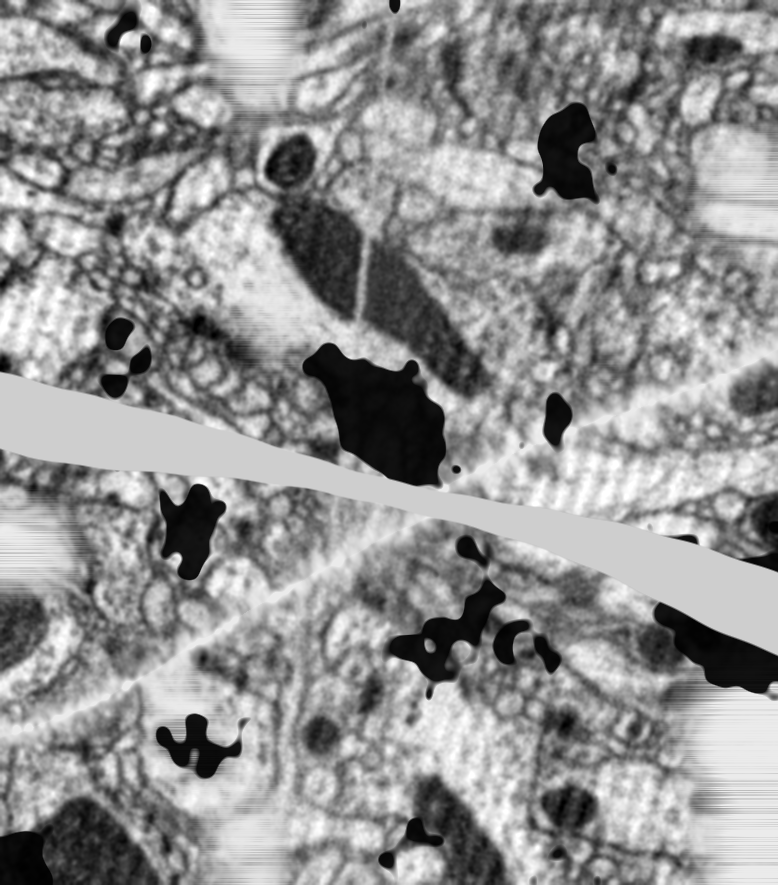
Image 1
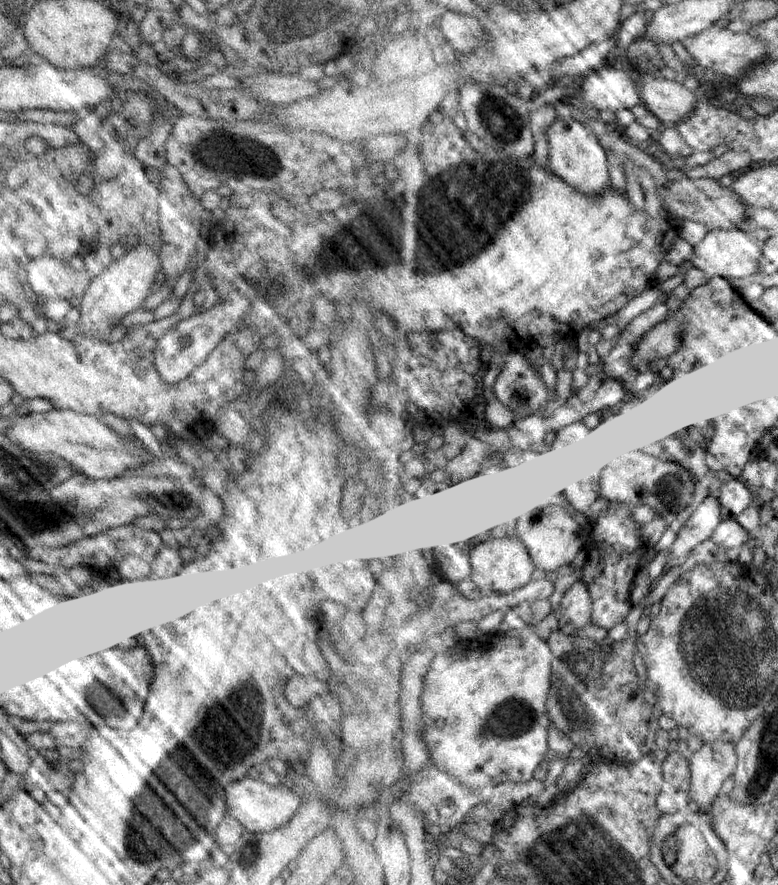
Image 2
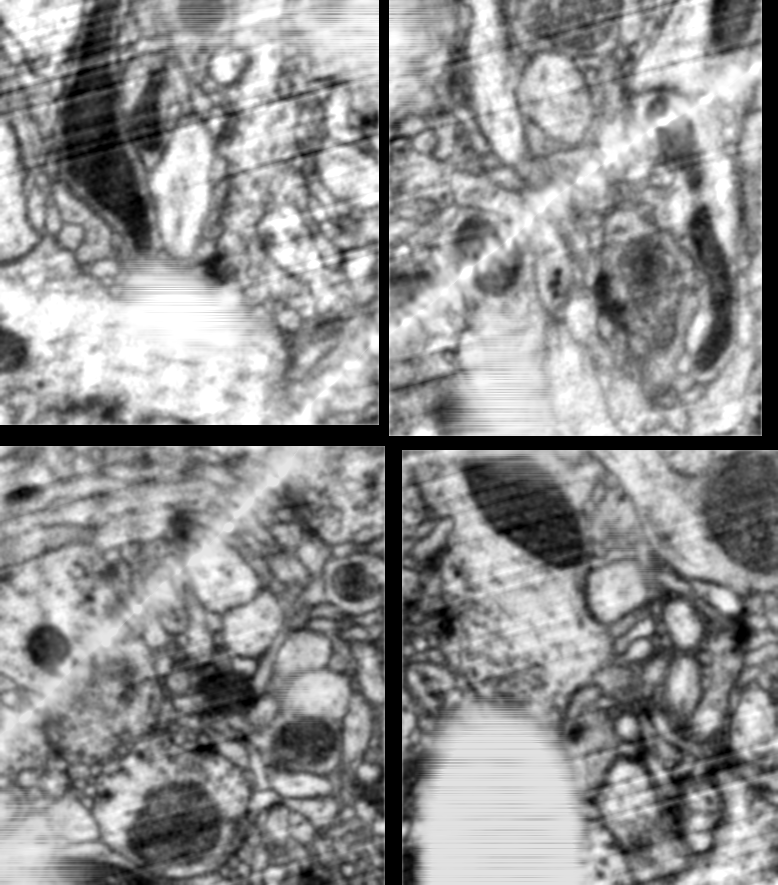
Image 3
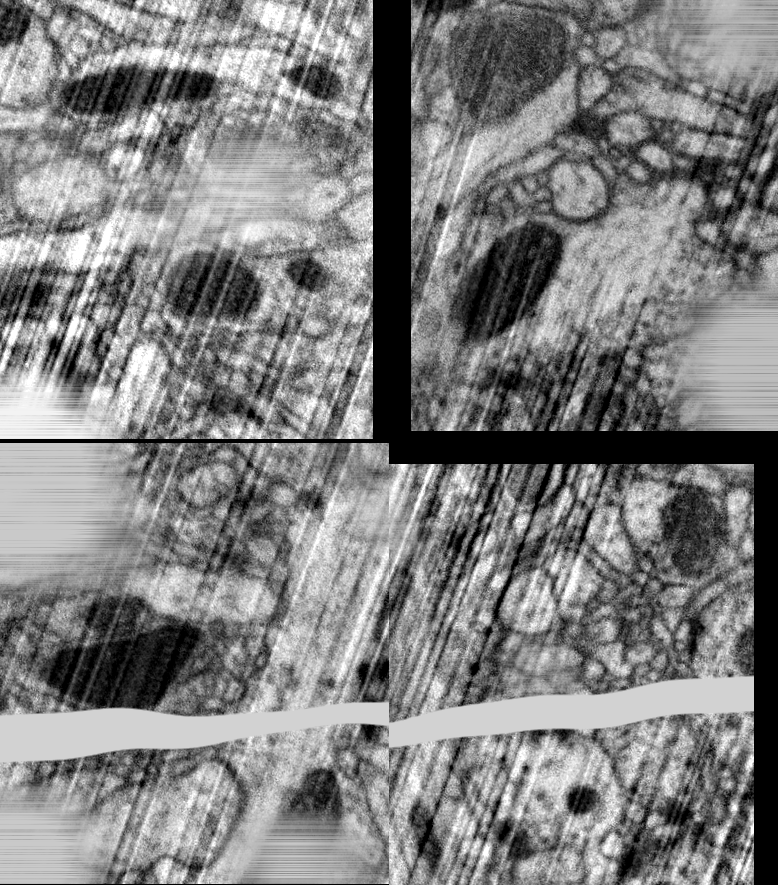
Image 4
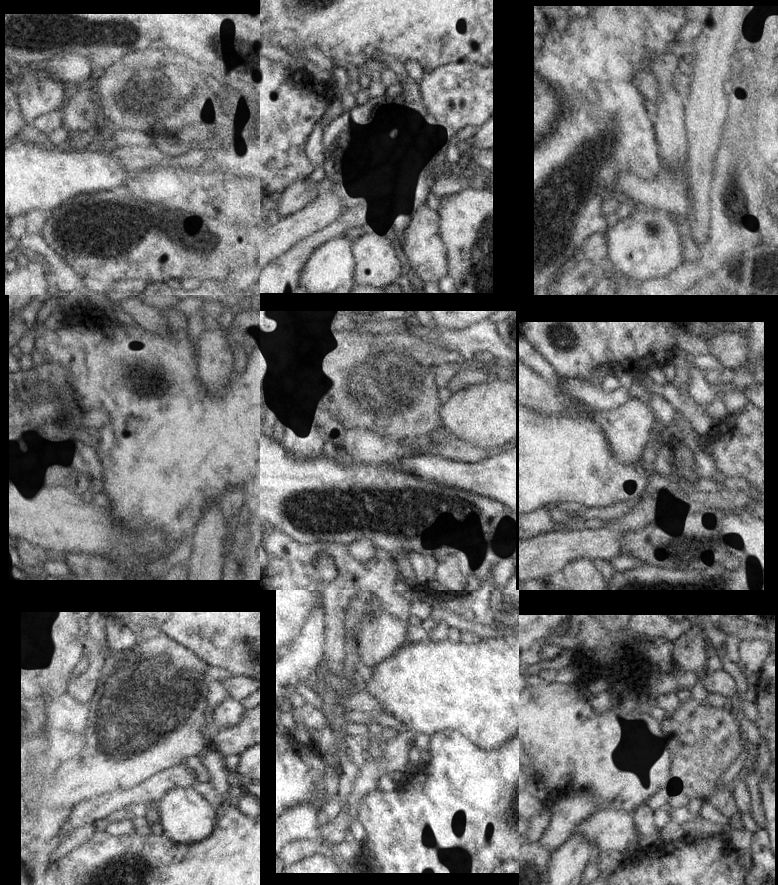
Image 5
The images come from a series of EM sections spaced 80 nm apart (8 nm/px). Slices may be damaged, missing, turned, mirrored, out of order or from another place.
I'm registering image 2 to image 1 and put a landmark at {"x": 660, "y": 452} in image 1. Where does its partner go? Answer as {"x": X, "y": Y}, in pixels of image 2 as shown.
{"x": 69, "y": 351}

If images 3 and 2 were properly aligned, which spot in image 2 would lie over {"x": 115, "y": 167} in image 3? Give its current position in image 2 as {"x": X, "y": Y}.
{"x": 71, "y": 503}

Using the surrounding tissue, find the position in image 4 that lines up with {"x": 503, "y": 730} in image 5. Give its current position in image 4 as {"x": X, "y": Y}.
{"x": 218, "y": 850}

